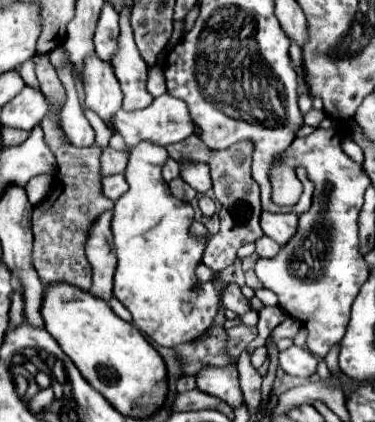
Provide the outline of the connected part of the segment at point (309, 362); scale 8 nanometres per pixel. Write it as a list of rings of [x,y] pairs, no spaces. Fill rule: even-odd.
[[[296,345],[288,347],[286,351],[280,351],[278,359],[280,359],[280,367],[288,375],[298,375],[304,379],[308,379],[316,371],[316,363],[318,363],[308,349],[302,349]]]

